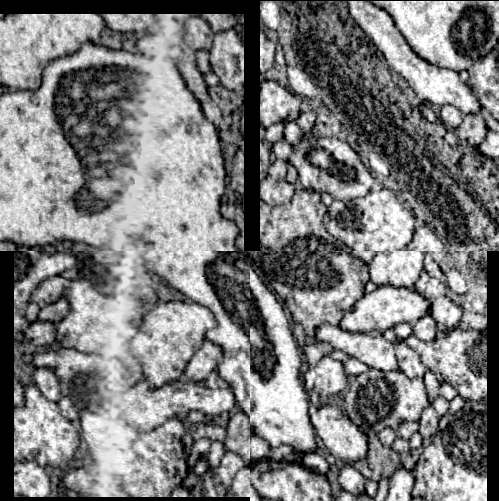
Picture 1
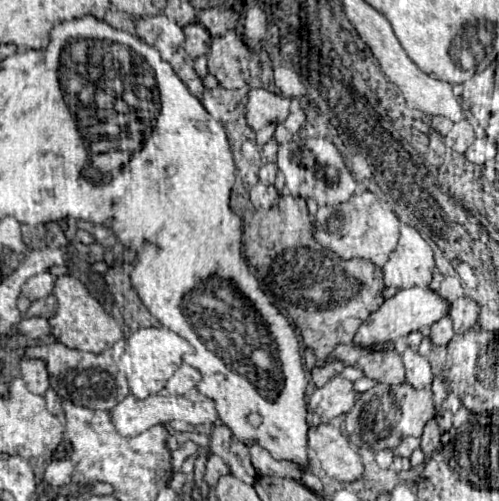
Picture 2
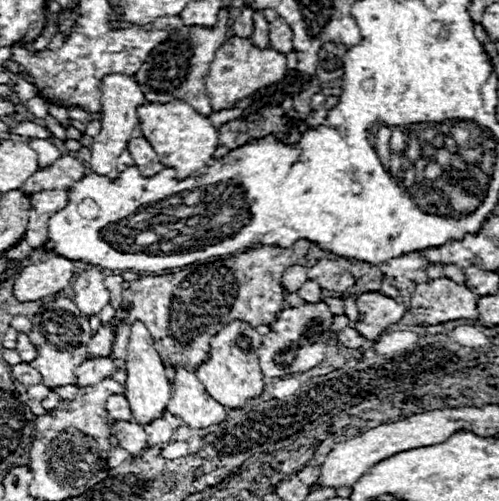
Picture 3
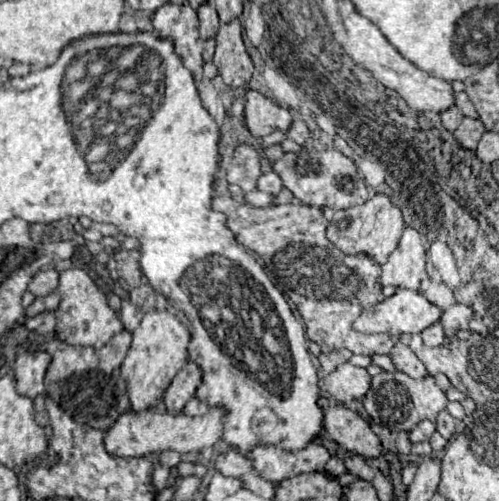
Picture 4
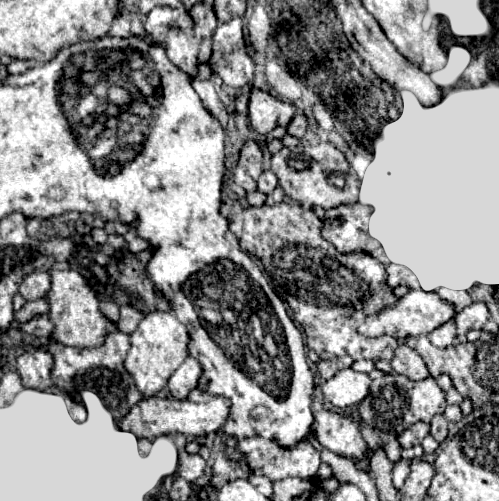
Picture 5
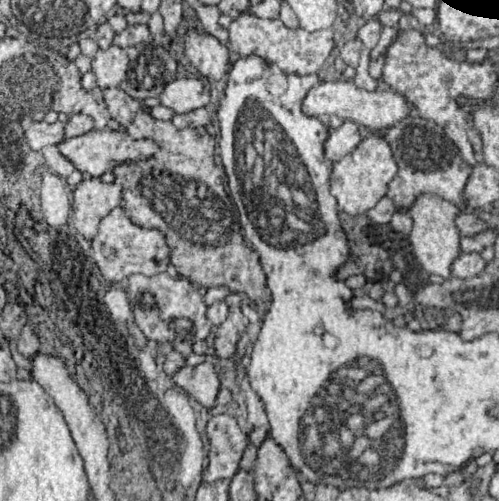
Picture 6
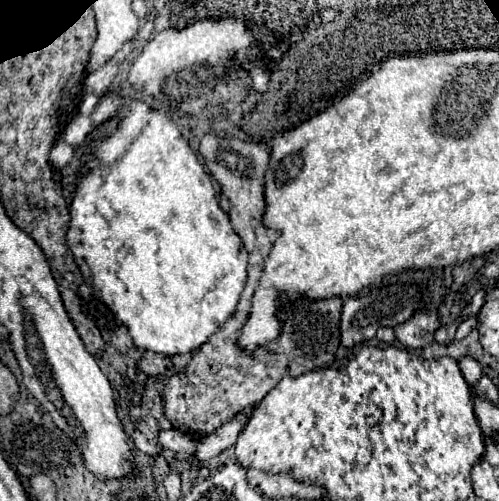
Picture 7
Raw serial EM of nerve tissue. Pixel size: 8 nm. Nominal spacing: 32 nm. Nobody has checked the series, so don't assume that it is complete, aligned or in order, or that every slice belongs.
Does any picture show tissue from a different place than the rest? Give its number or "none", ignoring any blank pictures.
7

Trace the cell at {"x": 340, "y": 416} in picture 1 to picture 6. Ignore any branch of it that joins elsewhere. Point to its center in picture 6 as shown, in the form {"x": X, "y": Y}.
{"x": 209, "y": 57}

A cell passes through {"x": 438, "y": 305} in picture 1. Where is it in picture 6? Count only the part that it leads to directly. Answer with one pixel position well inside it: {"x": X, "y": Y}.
{"x": 40, "y": 133}

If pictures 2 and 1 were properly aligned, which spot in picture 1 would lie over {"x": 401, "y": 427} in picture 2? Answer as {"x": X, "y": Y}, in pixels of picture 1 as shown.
{"x": 399, "y": 409}

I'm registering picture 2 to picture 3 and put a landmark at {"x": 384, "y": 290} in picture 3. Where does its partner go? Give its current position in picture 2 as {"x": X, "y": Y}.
{"x": 242, "y": 112}

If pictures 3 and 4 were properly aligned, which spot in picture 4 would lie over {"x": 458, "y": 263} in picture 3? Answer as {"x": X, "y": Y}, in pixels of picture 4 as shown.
{"x": 201, "y": 51}

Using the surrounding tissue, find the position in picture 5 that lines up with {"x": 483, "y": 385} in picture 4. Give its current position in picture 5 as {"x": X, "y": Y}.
{"x": 484, "y": 387}

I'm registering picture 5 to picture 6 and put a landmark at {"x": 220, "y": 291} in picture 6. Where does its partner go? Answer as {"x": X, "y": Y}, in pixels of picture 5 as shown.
{"x": 269, "y": 204}

